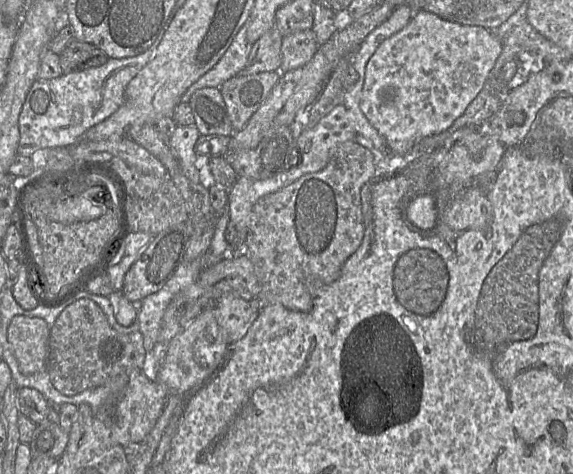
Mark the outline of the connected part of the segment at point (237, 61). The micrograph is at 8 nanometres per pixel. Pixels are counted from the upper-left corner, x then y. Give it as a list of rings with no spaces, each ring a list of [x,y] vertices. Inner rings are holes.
[[[246,22],[218,63],[187,89],[181,102],[189,102],[192,95],[201,88],[220,88],[225,81],[238,75],[247,64],[252,45],[247,40]]]

